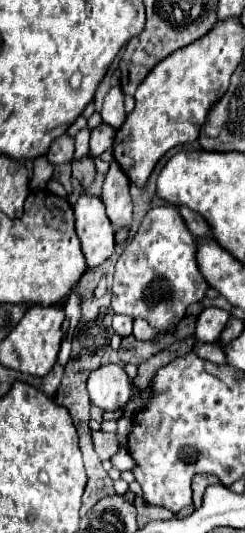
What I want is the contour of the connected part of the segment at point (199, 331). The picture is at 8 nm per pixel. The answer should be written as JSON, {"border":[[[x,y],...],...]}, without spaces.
{"border":[[[207,307],[201,311],[199,319],[197,319],[197,329],[195,329],[195,337],[205,341],[205,343],[217,343],[219,335],[225,327],[229,319],[229,313],[219,309],[219,307]]]}

